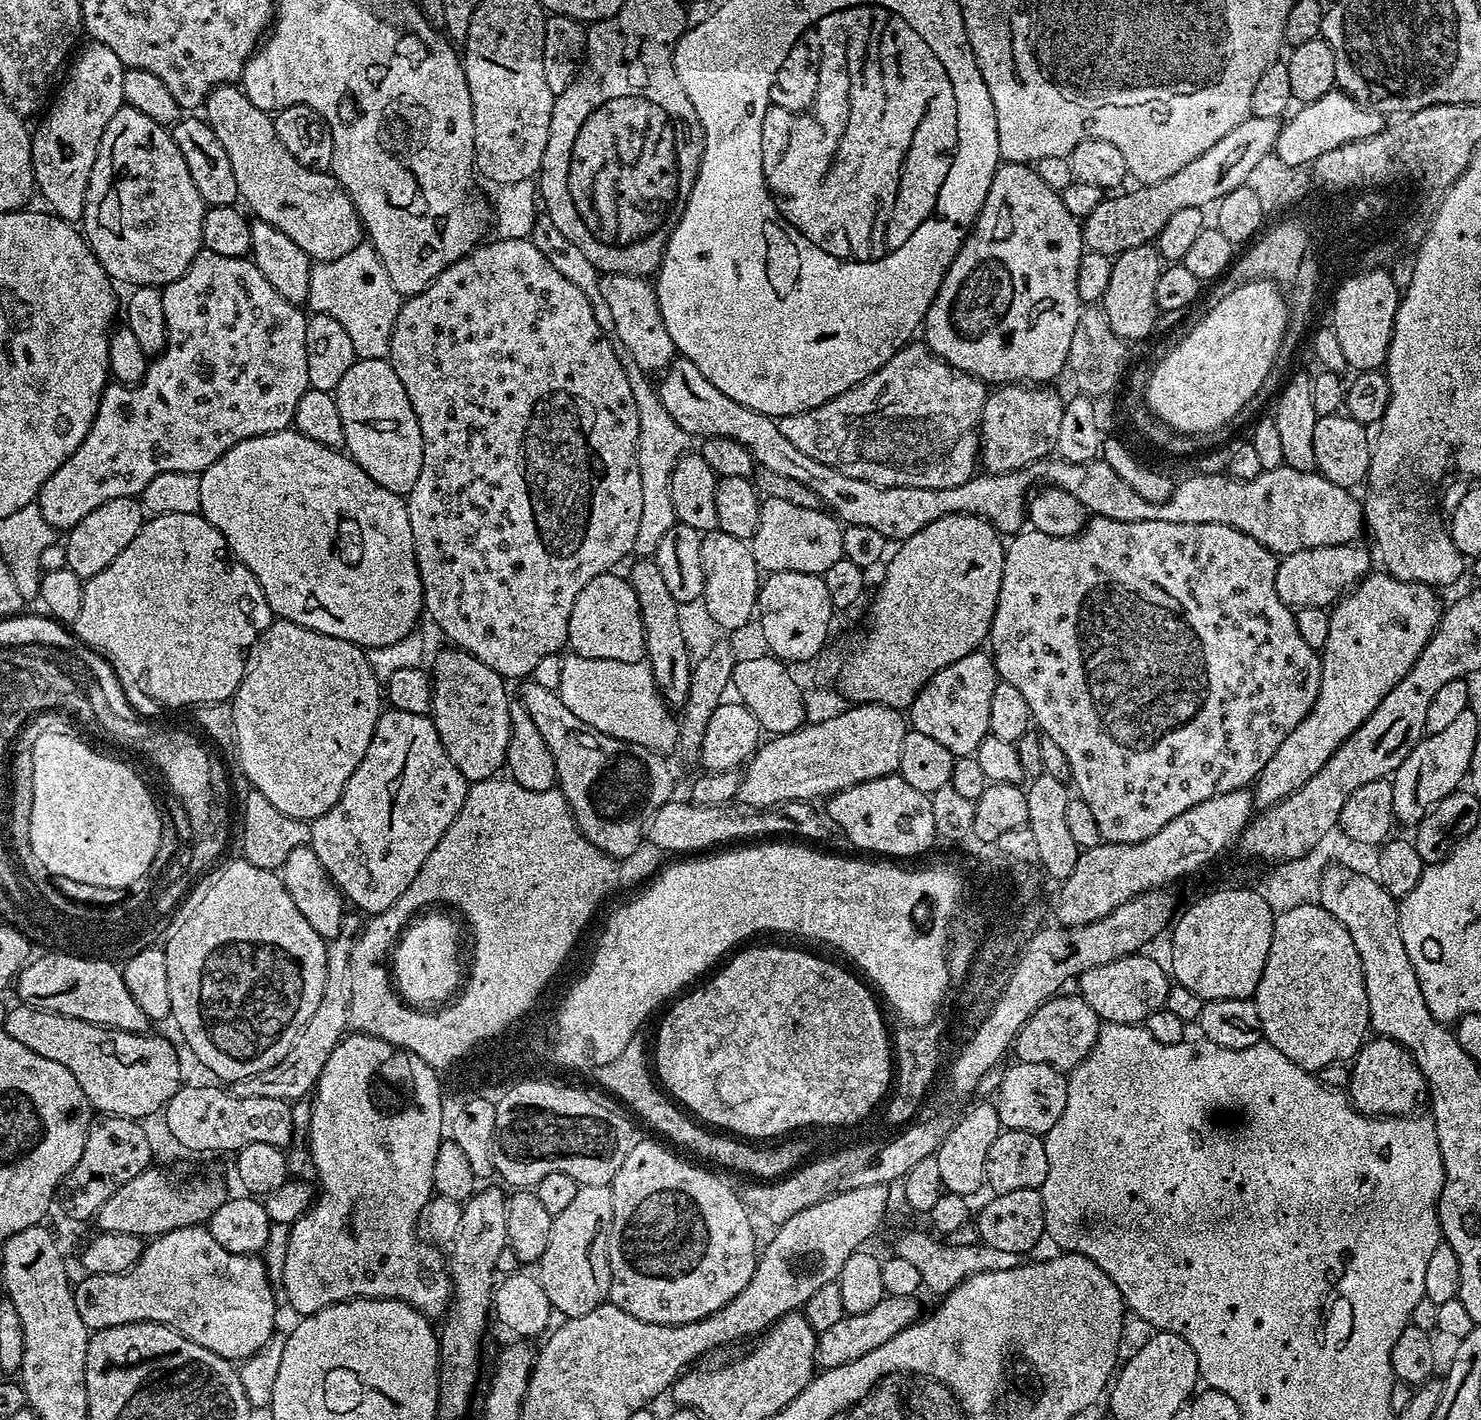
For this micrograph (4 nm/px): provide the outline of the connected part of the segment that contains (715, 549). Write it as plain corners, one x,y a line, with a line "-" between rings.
722,531
701,535
702,570
704,571
704,595
702,601
713,618
717,629
731,634
736,628
753,619
756,597
760,594
762,573
754,562
749,541
733,538

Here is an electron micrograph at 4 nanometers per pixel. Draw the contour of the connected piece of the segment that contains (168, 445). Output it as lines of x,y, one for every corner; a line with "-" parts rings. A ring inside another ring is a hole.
204,248
199,252
194,258
194,262
190,262
190,270
186,270
186,274
182,274
182,278
178,278
178,282
165,284
162,291
164,293
162,310
166,316
166,334
168,335
164,351
149,363
140,383
131,385
131,387
126,384
109,383
98,402
98,414
94,418
92,429
88,431
86,438
82,438
82,446
78,446
78,450
74,450
74,454
70,454
70,458
66,458
66,462
62,462
62,466
58,466
58,470
54,470
54,474
50,474
50,478
46,478
46,482
42,486
38,497
42,518
46,518
46,522
50,522
50,526
54,529
72,528
78,522
82,522
82,518
86,518
86,514
90,514
90,510
102,506
102,502
110,502
110,498
139,497
146,485
154,478
158,478
158,474
205,472
211,464
218,462
218,458
222,458
222,454
226,454
226,450
230,450
230,446
238,446
238,442
242,442
246,438
283,432
293,427
292,419
296,413
298,402
302,398
302,394
306,394
309,389
306,374
306,322
308,316
300,313
301,309
297,305
286,302
286,298
282,298
282,294
278,294
278,290
274,290
274,286
270,286
270,282
266,282
262,270
258,270
258,266
252,259
243,256
214,254
214,250
209,248

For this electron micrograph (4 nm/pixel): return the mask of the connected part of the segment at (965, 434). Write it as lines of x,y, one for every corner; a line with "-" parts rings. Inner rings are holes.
909,342
890,362
870,374
870,378
858,382
858,386
817,408
781,416
778,423
782,434
786,434
786,439
798,446
802,454
810,454
810,458
818,458
818,462
826,462
826,466
834,466
834,470
842,470
842,474
850,474
850,478
862,478
883,488
949,488
962,486
962,482
972,479
977,471
980,455
977,432
989,391
989,385
983,380
939,360
927,344

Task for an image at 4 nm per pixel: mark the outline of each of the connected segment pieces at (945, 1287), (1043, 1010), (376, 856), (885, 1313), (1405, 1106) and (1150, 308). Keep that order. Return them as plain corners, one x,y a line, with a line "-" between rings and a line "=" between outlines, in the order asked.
925,1232
906,1233
905,1236
897,1240
894,1252
895,1255
907,1258
910,1266
918,1269
921,1285
925,1289
929,1288
932,1292
951,1293
952,1289
960,1287
963,1280
973,1279
983,1272
1010,1272
1015,1269
1018,1263
1017,1253
994,1250
983,1242
950,1246
941,1242
935,1235
=
1057,994
1038,1006
1036,1012
1020,1027
1014,1045
1017,1061
1038,1062
1061,1070
1071,1070
1088,1056
1100,1033
1102,1021
1081,995
1064,995
=
397,708
381,711
366,750
366,758
362,758
362,762
358,762
358,770
350,774
350,782
346,782
342,798
338,798
326,814
311,821
310,847
351,907
353,904
367,914
385,912
394,906
394,902
398,902
406,886
418,878
422,862
430,858
450,822
458,818
468,785
469,781
464,779
458,766
450,762
450,754
446,754
438,738
438,730
428,716
406,714
=
885,1295
878,1306
866,1310
866,1314
844,1315
842,1322
830,1326
830,1330
819,1333
816,1337
816,1361
821,1369
847,1368
850,1362
864,1360
866,1354
879,1352
890,1338
903,1336
907,1328
921,1319
919,1299
916,1296
=
1369,1039
1351,1061
1352,1081
1347,1091
1352,1105
1367,1116
1407,1116
1415,1113
1416,1099
1426,1092
1424,1074
1415,1058
1397,1040
=
1143,244
1134,250
1126,250
1115,257
1110,270
1110,286
1106,286
1106,294
1102,307
1110,324
1110,330
1118,334
1125,342
1140,340
1152,332
1158,313
1154,302
1154,282
1158,282
1158,274
1162,267
1160,253
1155,247

